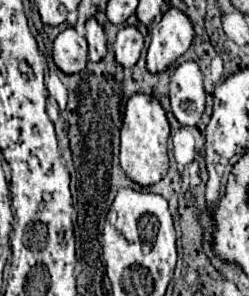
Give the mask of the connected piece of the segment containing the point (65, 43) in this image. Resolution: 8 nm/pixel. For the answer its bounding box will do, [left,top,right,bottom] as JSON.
[52,27,88,73]

